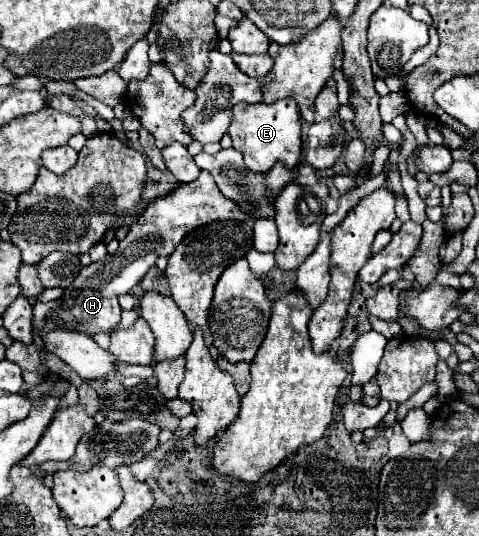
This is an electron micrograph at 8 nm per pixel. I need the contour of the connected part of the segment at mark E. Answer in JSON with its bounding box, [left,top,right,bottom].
[228,98,302,174]

